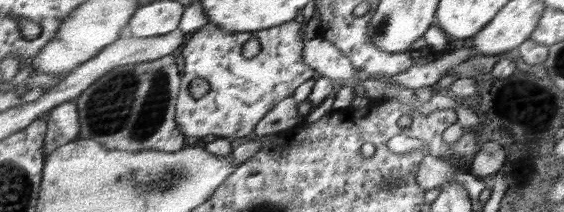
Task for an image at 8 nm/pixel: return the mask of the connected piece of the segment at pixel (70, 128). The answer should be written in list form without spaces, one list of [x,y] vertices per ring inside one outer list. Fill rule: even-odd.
[[[72,101],[54,108],[48,121],[50,130],[46,142],[46,158],[63,145],[80,138],[83,129],[79,105]]]

